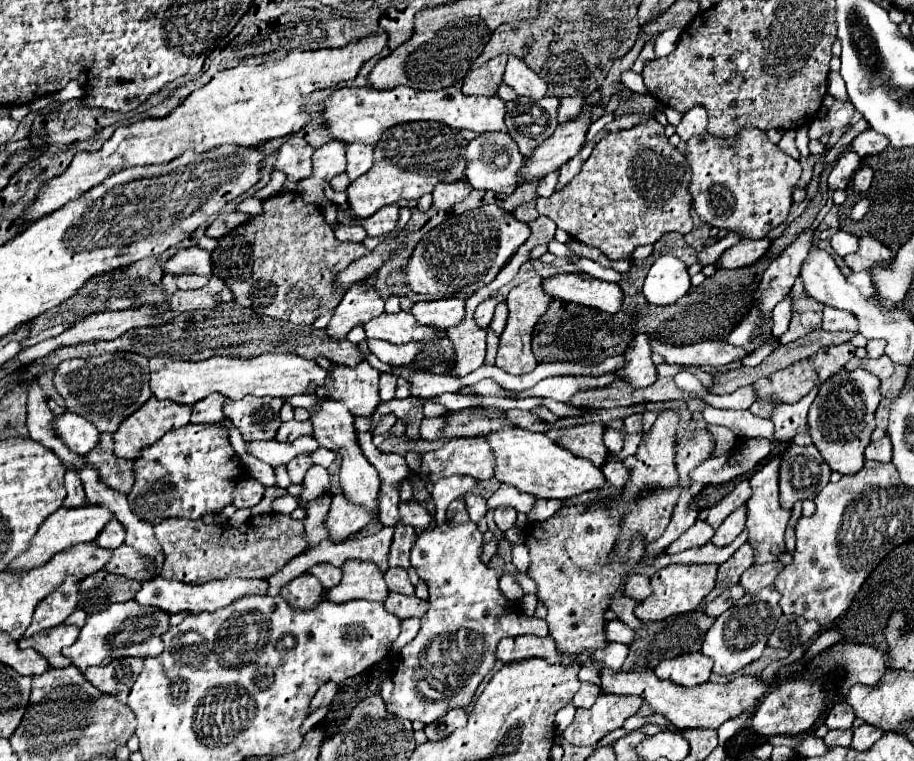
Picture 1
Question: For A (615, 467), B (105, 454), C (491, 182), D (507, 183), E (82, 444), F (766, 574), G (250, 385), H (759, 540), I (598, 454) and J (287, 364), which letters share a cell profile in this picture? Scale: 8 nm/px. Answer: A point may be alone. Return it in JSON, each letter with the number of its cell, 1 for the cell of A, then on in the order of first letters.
{"A":1,"B":2,"C":3,"D":3,"E":4,"F":5,"G":6,"H":7,"I":8,"J":6}

